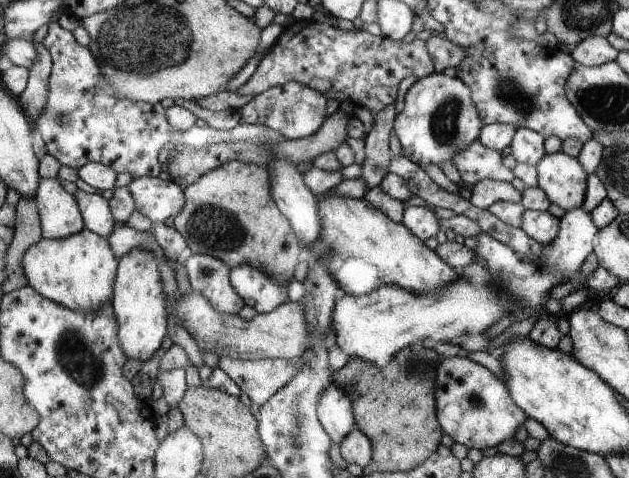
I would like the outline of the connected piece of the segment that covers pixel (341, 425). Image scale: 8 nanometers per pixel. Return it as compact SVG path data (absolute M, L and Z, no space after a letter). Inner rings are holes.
M334 383L325 389L317 408L325 431L335 443L341 443L356 427L353 405L349 397Z

